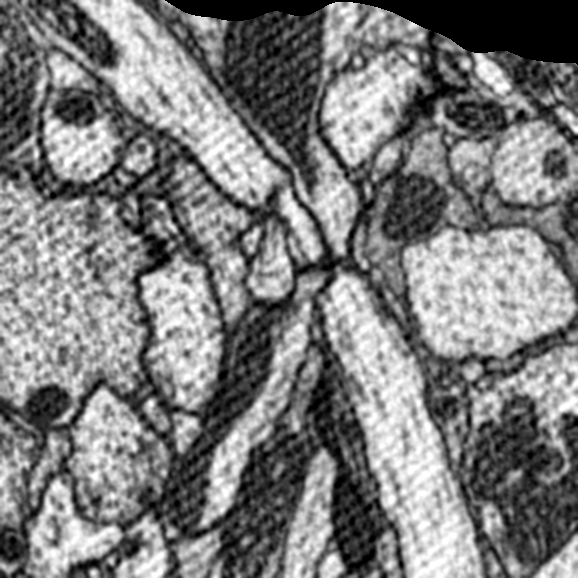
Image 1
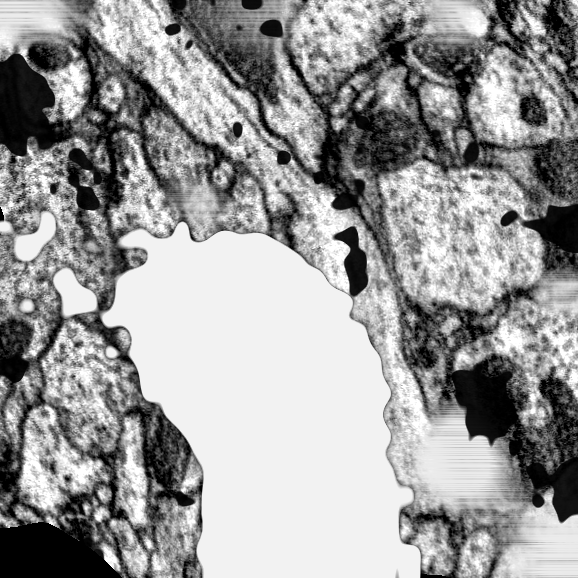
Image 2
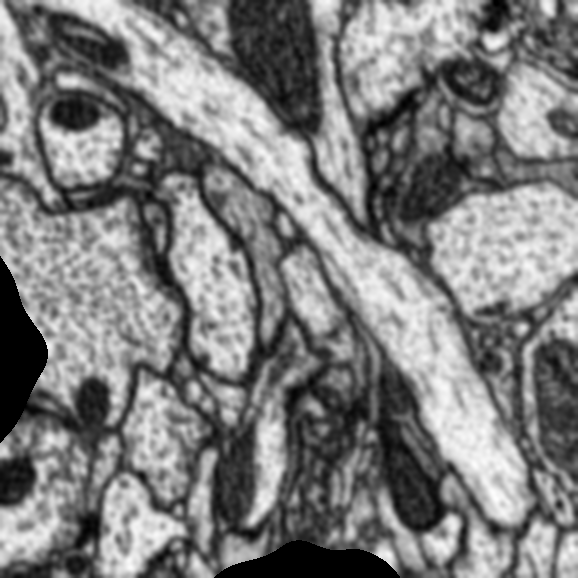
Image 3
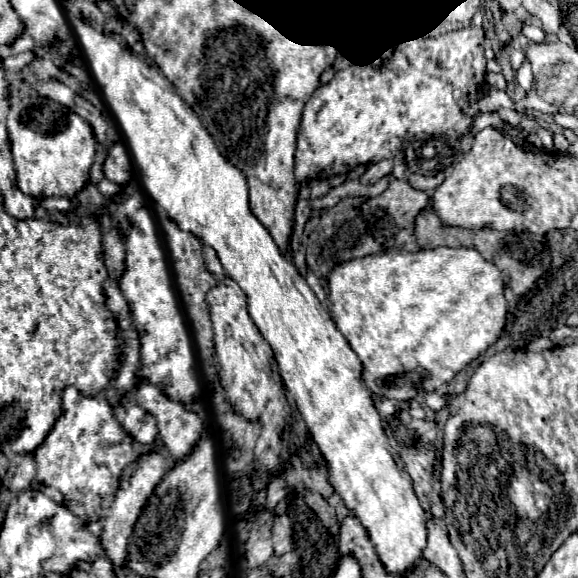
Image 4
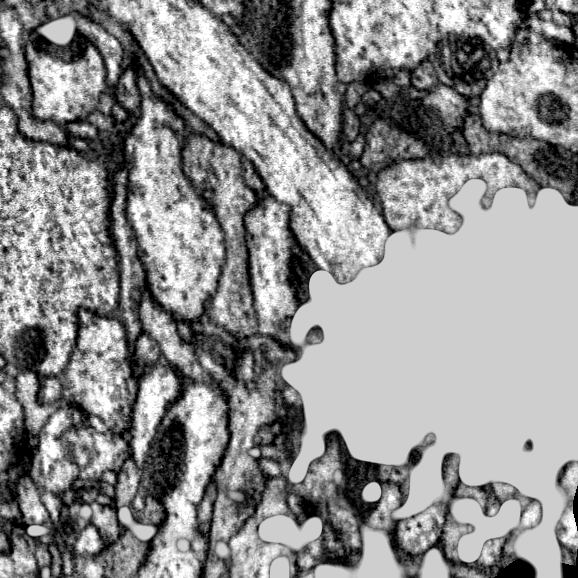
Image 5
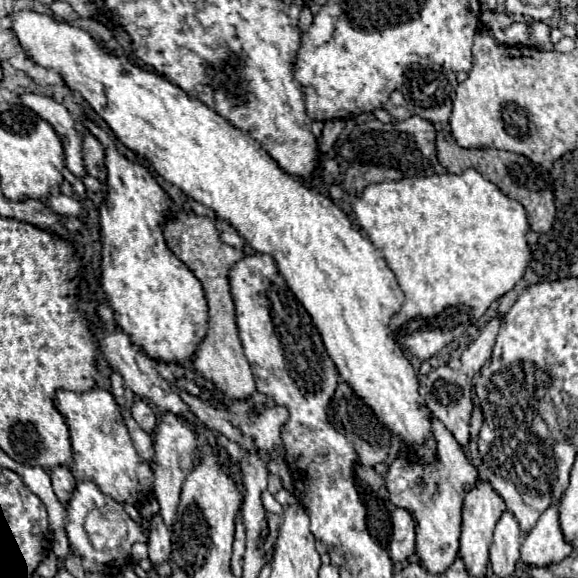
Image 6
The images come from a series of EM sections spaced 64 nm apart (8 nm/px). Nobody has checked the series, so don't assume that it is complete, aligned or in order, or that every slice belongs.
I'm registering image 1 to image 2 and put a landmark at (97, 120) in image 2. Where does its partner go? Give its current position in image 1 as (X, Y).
(124, 180)

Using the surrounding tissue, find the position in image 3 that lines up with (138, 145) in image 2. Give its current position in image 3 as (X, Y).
(193, 190)

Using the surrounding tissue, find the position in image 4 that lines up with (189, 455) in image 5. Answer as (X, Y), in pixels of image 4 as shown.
(180, 538)

